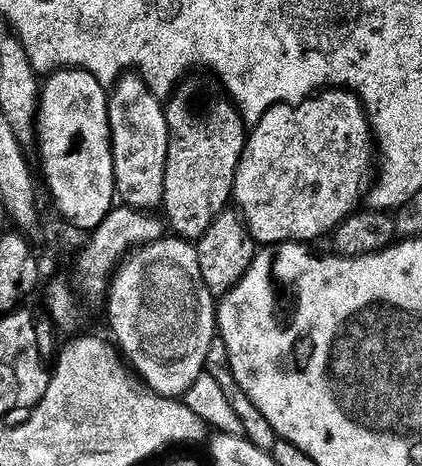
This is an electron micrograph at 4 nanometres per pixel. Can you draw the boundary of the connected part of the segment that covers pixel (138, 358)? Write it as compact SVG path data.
M143 248L140 254L132 253L119 266L121 276L113 276L109 297L113 306L105 306L105 314L111 317L111 330L123 349L122 357L131 361L131 366L147 381L146 389L160 398L182 399L195 382L204 377L210 345L217 334L217 298L203 285L198 253L191 252L187 258L187 270L183 262L169 264L169 256L161 260L161 252L155 248Z

